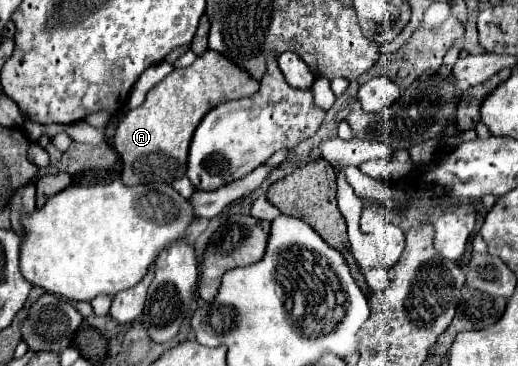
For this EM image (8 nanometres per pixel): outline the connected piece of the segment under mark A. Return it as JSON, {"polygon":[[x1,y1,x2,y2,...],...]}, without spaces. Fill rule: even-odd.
{"polygon":[[205,50,187,68,175,68,149,90,143,106,129,110,117,126,113,146,123,162,121,180,131,186,149,182,171,184,185,176,189,142,203,116,219,102,251,96,257,90,259,80,215,50]]}

